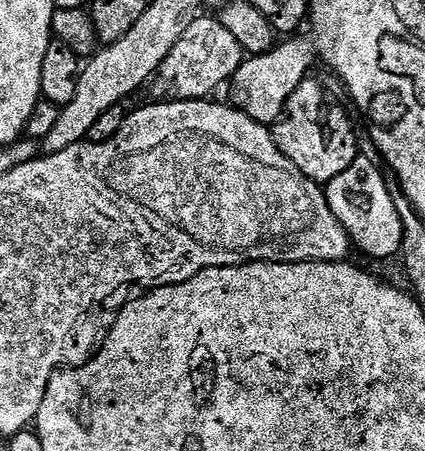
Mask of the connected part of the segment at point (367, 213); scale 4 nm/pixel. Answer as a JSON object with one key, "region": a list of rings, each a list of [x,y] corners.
{"region":[[[359,154],[355,162],[343,170],[343,174],[331,178],[324,185],[324,190],[327,206],[349,235],[352,247],[356,251],[358,248],[359,251],[366,252],[373,260],[385,260],[388,256],[396,257],[400,253],[403,222],[399,218],[399,210],[395,210],[394,193],[389,192],[389,184],[385,181],[386,173],[377,169],[378,161],[374,160],[365,154]]]}

